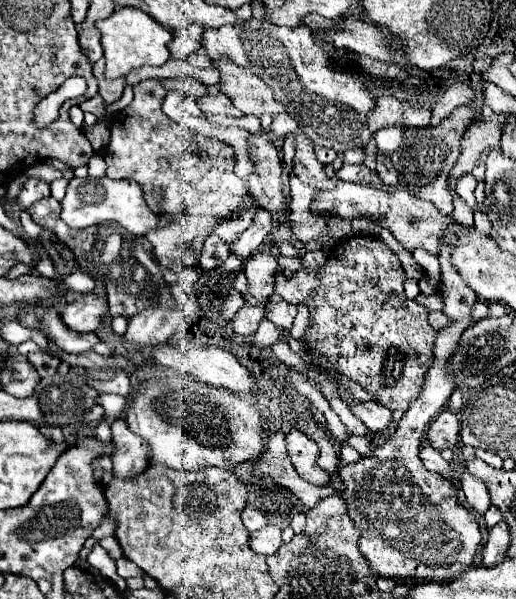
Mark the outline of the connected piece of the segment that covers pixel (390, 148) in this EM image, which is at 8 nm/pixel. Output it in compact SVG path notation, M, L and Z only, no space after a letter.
M391 125L391 127L385 127L385 129L379 129L375 133L375 141L377 141L377 147L381 151L387 151L387 153L393 153L401 147L403 143L403 135L405 135L405 125Z

